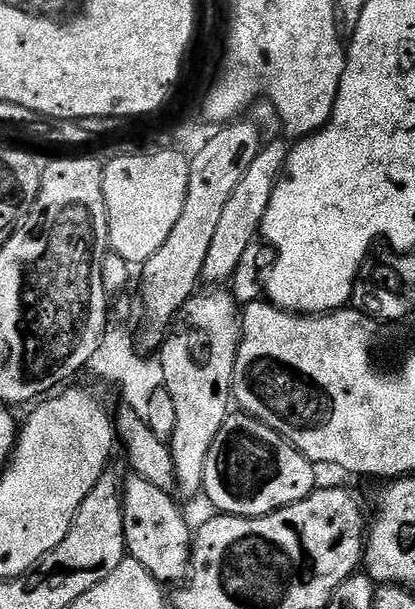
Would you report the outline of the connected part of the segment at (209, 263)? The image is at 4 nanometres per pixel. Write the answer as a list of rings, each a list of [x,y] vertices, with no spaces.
[[[279,139],[263,144],[256,159],[252,159],[252,164],[248,166],[248,171],[244,171],[240,183],[236,183],[236,191],[232,191],[232,196],[228,198],[228,204],[220,214],[212,243],[208,246],[208,256],[204,258],[202,281],[208,283],[207,286],[218,287],[229,282],[236,267],[240,267],[240,259],[244,259],[244,251],[248,251],[248,247],[252,247],[259,240],[264,211],[268,211],[268,203],[272,203],[272,191],[286,167],[288,145],[284,141]]]

